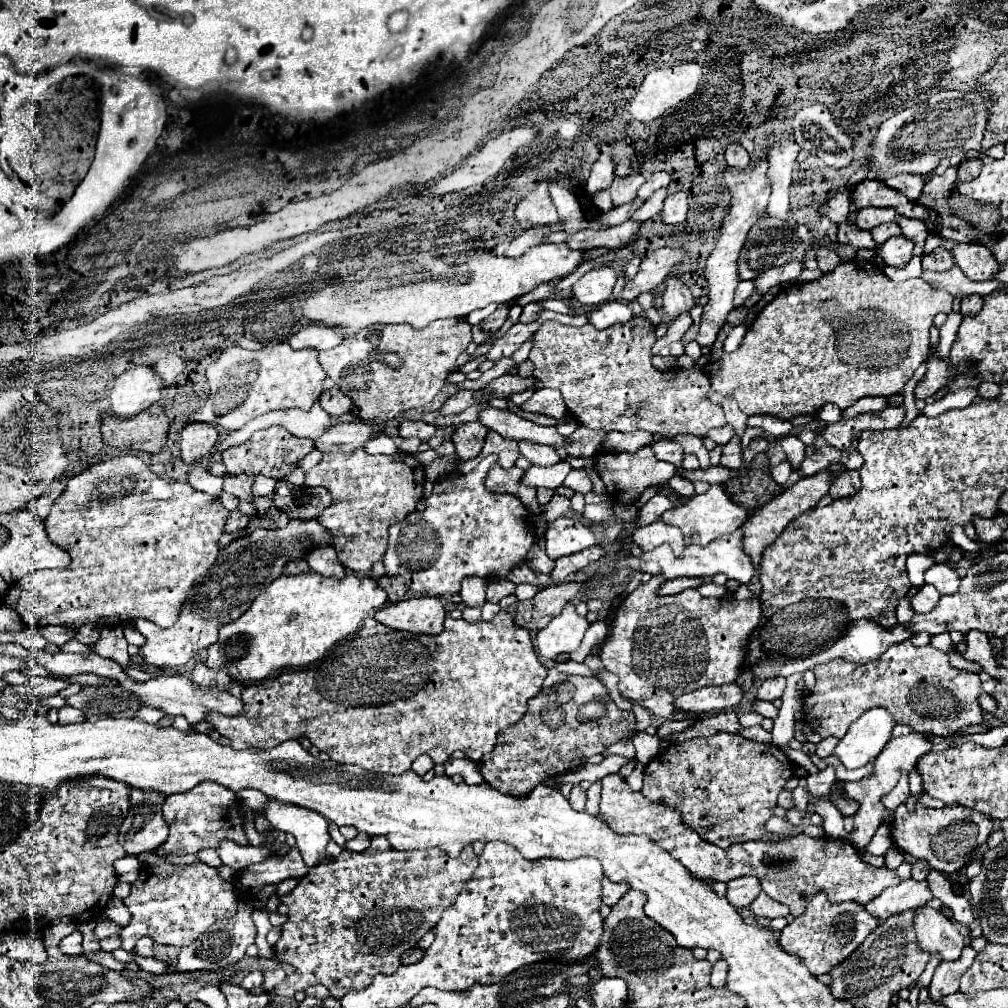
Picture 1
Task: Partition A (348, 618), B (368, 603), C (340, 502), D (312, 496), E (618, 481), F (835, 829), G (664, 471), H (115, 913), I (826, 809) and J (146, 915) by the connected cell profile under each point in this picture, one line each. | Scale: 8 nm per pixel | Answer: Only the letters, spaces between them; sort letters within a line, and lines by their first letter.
A B
C
D
E G
F I
H
J

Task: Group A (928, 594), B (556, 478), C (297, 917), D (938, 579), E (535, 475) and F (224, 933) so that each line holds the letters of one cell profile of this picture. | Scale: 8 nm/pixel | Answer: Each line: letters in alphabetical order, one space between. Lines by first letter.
A
B E
C
D
F

